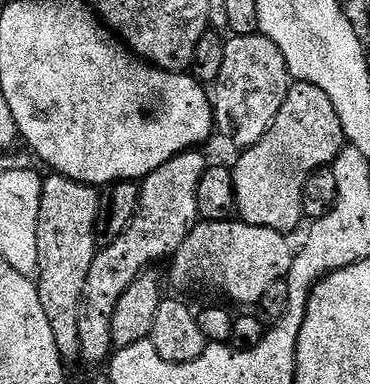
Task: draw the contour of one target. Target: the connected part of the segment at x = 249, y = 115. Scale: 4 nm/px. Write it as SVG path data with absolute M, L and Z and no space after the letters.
M260 33L228 37L225 60L222 61L220 75L213 83L216 127L224 130L239 148L257 144L257 140L269 132L277 112L281 112L281 104L285 104L285 96L292 84L285 56L273 40Z

